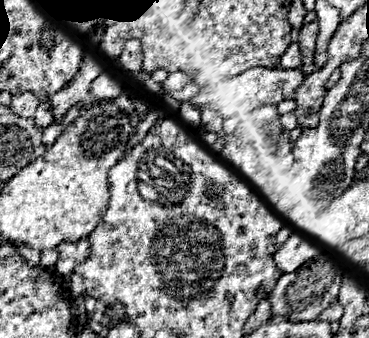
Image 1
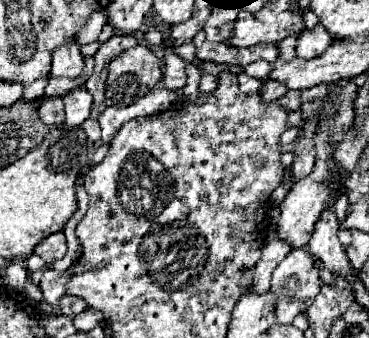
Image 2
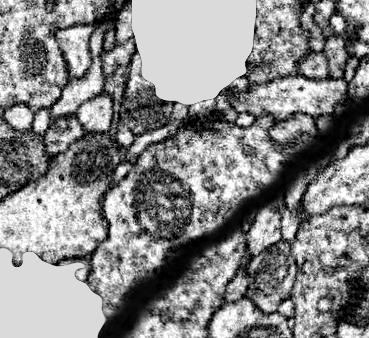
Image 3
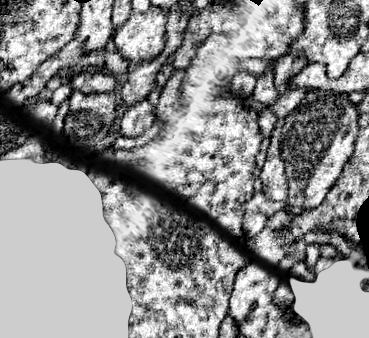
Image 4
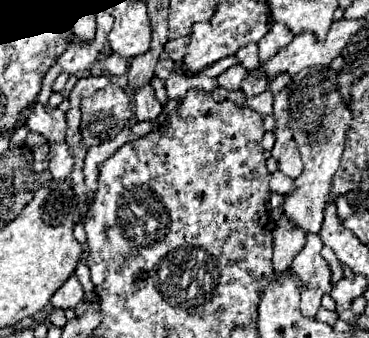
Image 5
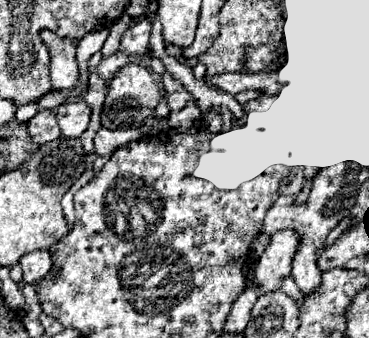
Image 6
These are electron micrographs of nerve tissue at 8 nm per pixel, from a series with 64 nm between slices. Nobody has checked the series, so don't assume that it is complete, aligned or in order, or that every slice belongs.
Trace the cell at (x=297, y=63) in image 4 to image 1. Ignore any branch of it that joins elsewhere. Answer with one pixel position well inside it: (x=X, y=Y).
(x=309, y=34)

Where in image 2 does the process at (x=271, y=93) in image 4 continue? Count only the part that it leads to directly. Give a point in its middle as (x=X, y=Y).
(x=273, y=91)

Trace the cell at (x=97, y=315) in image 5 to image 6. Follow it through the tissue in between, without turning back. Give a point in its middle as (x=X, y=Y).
(x=32, y=313)

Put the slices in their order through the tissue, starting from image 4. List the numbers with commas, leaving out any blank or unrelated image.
4, 5, 2, 6, 3, 1

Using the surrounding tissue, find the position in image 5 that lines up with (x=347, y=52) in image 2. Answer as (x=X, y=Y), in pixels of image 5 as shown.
(x=313, y=42)

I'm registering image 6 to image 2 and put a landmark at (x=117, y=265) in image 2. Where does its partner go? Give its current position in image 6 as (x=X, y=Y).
(x=98, y=284)

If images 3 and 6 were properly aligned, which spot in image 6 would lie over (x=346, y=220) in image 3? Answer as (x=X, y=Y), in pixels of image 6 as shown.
(x=350, y=283)

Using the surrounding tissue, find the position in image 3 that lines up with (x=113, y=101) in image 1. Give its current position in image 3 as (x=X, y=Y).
(x=107, y=128)

